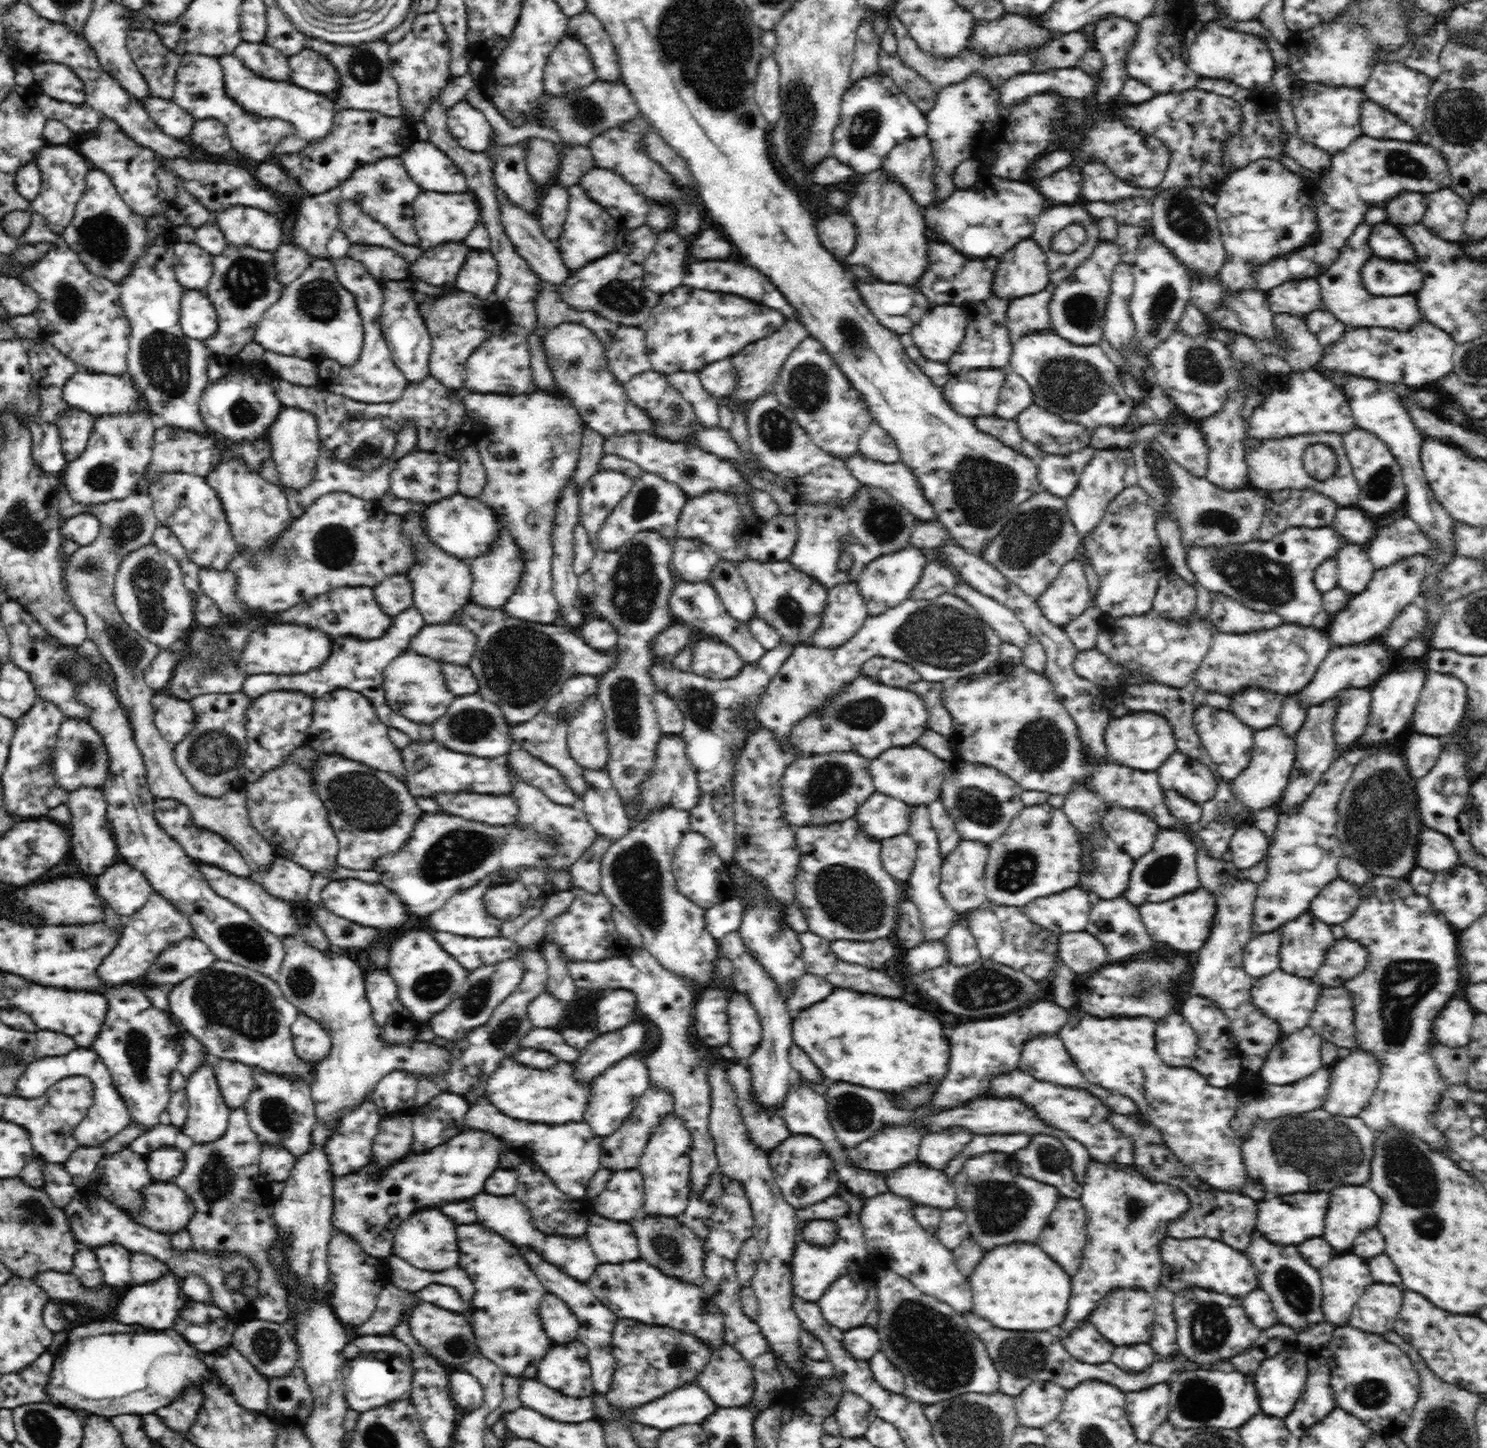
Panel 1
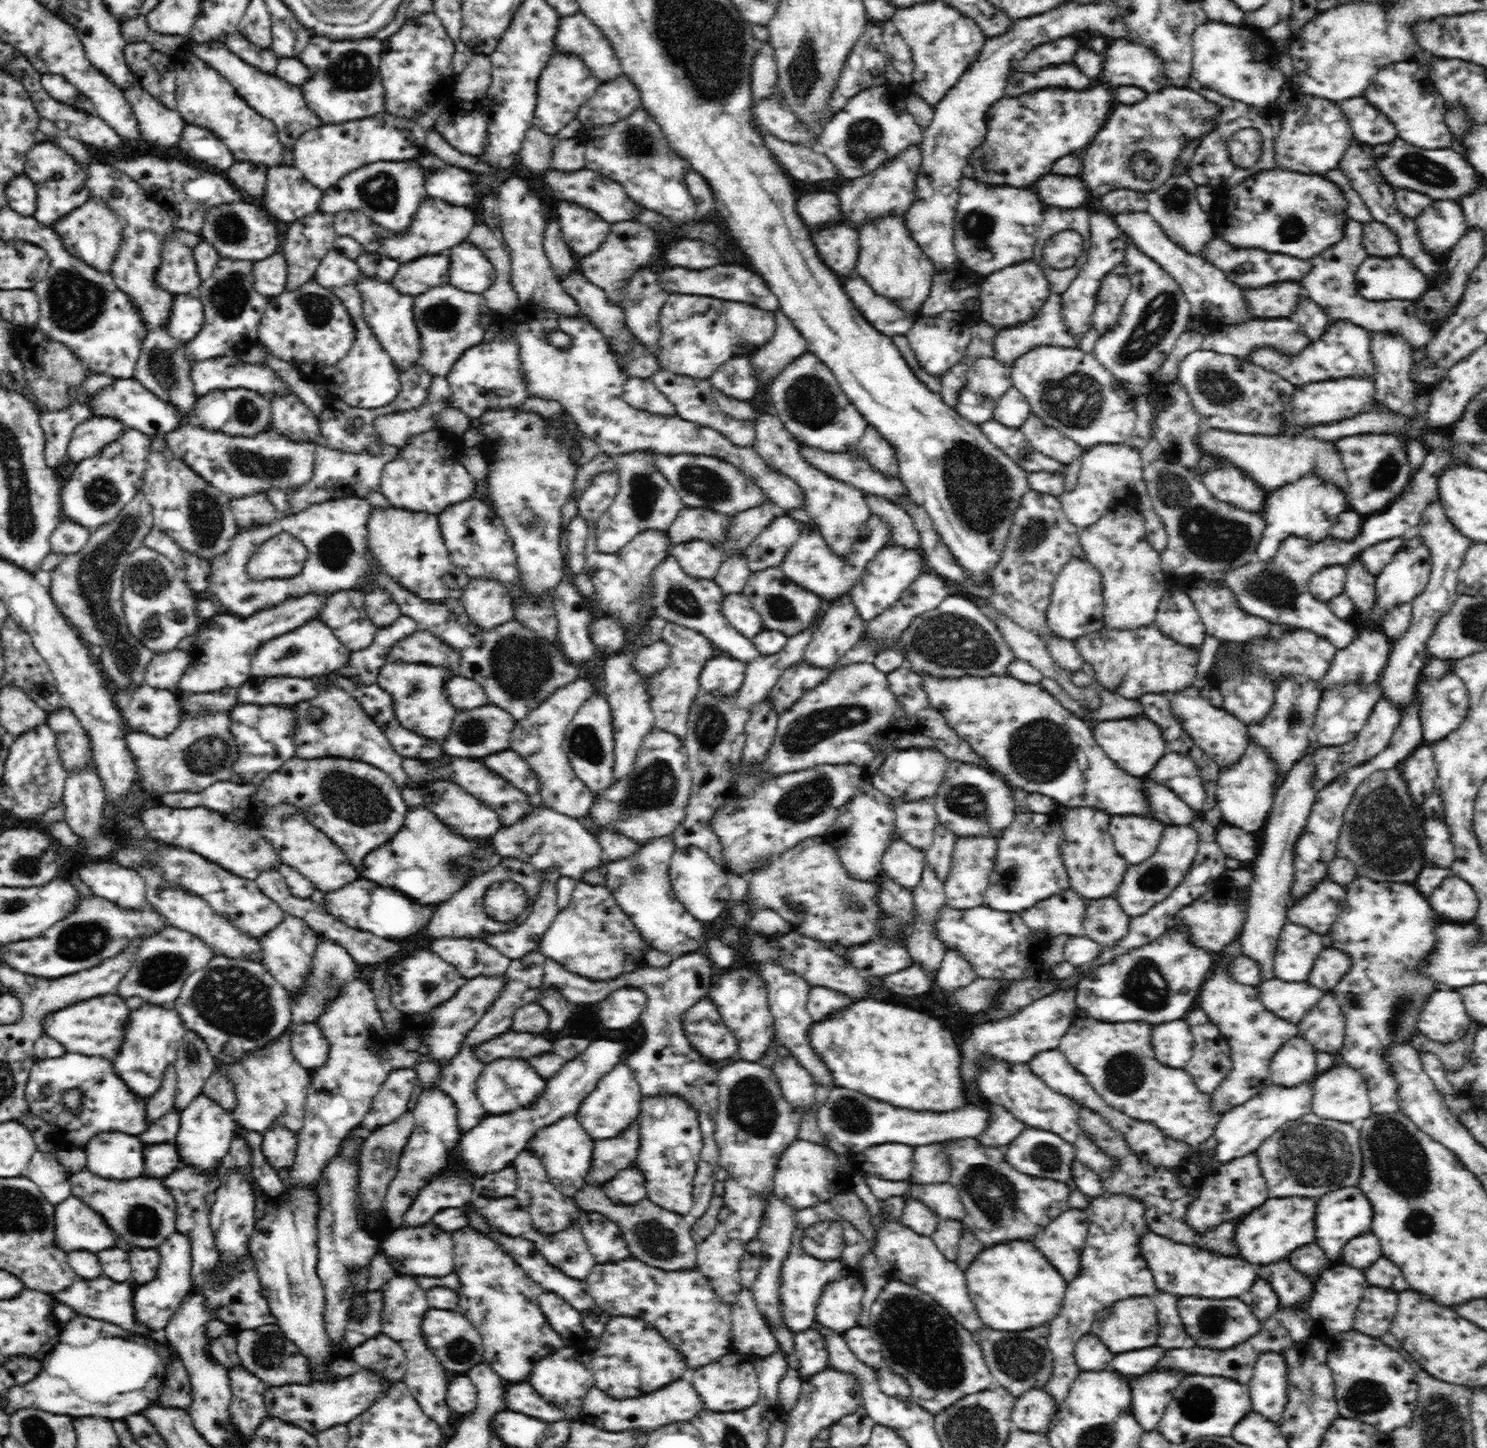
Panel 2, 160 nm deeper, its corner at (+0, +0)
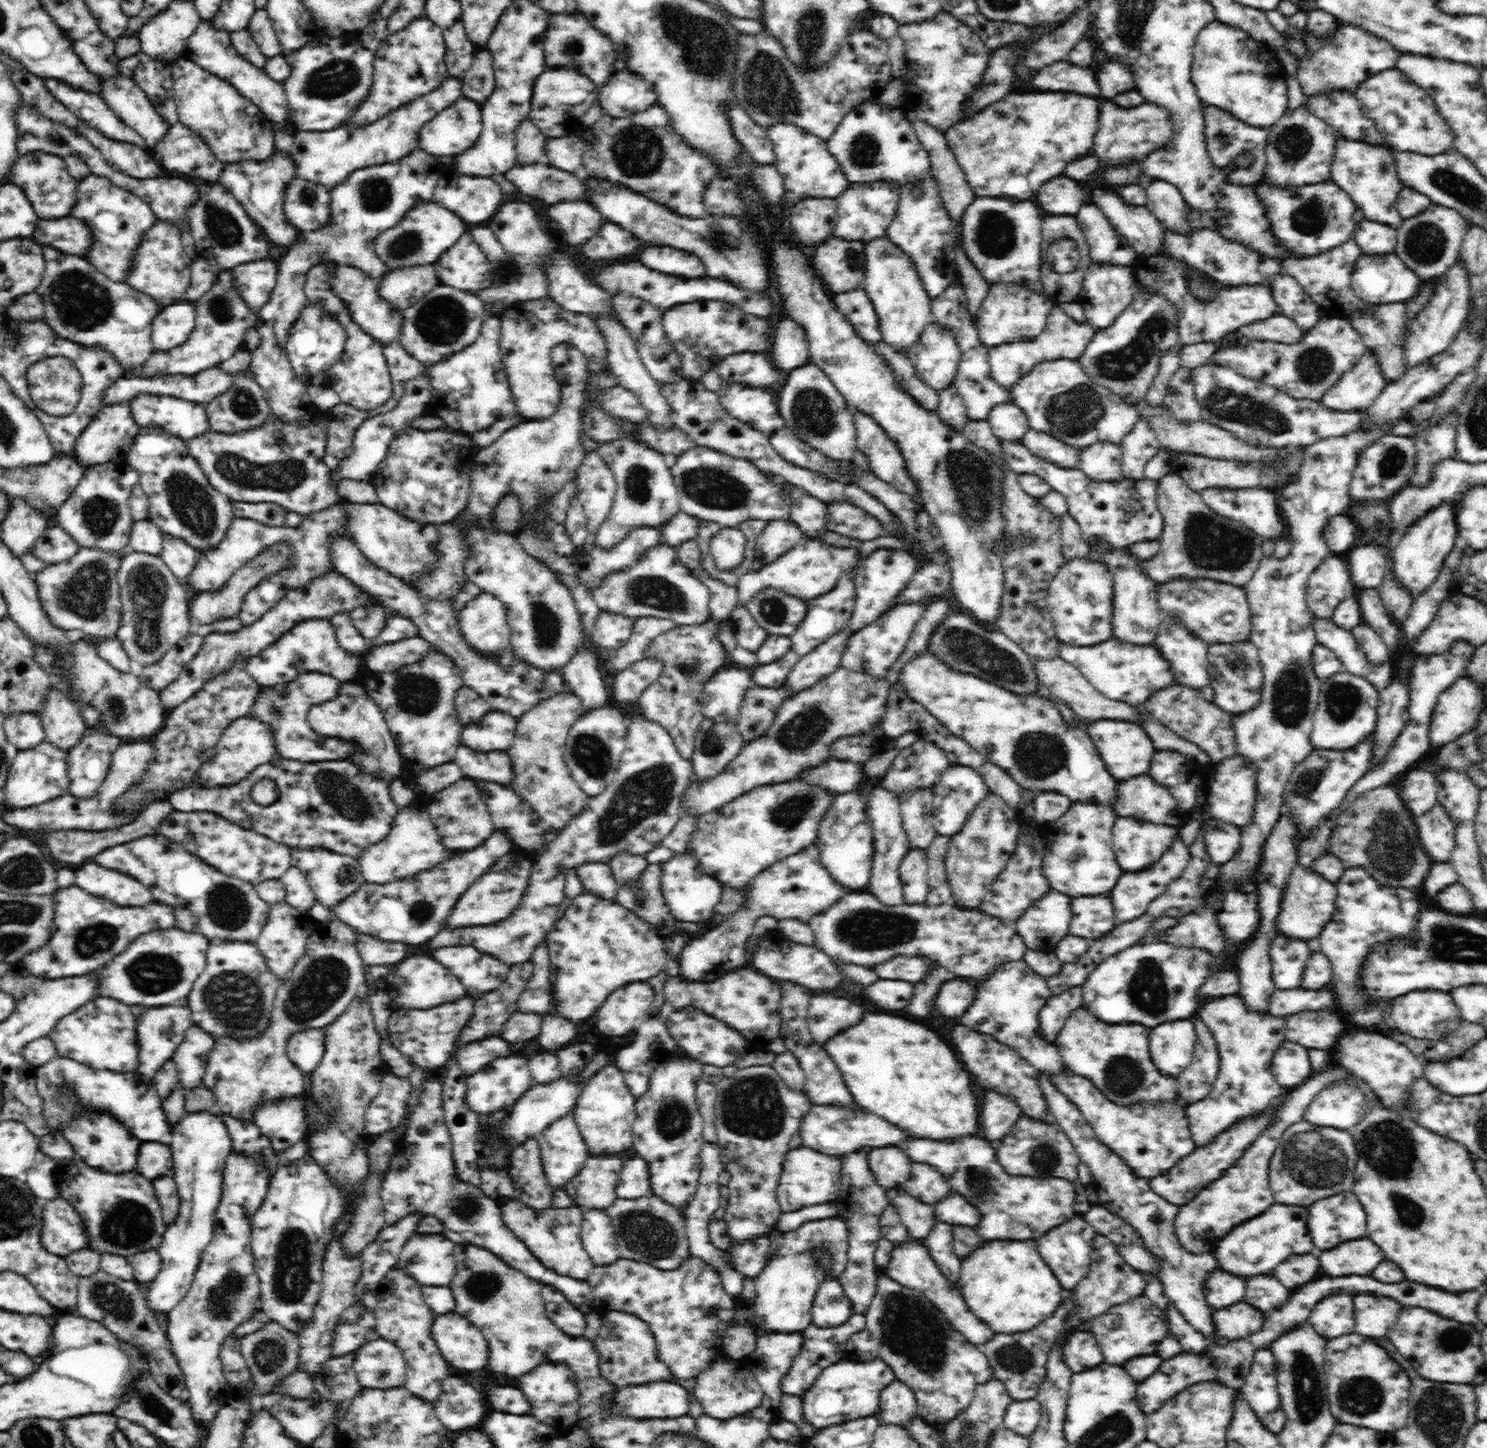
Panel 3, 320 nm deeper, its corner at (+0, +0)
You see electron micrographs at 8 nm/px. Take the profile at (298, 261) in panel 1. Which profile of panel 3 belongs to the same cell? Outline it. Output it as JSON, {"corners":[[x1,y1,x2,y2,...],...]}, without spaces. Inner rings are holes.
{"corners":[[272,259,244,263,232,269,232,286,239,291,246,305,258,310,270,298,277,282,278,266]]}

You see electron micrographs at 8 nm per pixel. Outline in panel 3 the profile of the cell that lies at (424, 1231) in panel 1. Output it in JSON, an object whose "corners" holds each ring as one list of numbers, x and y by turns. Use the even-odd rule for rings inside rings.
{"corners":[[414,1234,404,1244,404,1250,400,1254,396,1268,404,1270,408,1276,418,1280,422,1286,448,1286,456,1274,452,1248,454,1248,454,1244,440,1234]]}

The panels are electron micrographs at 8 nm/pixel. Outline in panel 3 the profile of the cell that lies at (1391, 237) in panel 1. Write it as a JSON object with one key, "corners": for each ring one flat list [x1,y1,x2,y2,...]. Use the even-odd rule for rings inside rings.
{"corners":[[1370,220,1356,224,1353,238,1362,254,1392,254,1397,242,1394,228]]}

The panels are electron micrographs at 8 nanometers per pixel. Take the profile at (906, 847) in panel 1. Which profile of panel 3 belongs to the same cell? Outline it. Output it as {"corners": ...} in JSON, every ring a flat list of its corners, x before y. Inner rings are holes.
{"corners":[[915,848,906,854,900,864,900,877,904,885,903,905,925,903,928,890,928,856,925,848]]}

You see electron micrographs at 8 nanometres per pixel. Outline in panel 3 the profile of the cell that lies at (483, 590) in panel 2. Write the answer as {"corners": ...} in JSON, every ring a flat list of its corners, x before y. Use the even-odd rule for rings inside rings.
{"corners":[[482,592,457,612,458,629,482,657,500,657,511,648,511,630,502,601]]}

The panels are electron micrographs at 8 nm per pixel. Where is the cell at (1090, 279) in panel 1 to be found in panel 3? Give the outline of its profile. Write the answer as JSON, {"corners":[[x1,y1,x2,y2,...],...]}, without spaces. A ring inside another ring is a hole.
{"corners":[[1086,204,1076,212,1082,233,1089,246,1089,255,1098,265,1130,267,1137,252,1133,246,1109,223,1108,217,1096,207]]}

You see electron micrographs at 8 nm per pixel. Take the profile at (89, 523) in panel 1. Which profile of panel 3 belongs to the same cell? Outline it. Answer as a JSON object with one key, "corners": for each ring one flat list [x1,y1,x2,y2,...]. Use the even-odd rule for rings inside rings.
{"corners":[[59,526,47,528,32,548,31,555,48,565,67,561,79,551,79,546,66,531]]}

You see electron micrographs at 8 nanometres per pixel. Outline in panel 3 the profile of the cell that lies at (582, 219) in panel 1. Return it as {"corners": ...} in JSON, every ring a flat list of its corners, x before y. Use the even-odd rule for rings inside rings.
{"corners":[[586,202,554,204,548,208,548,216,560,224,564,232,562,241,570,246,578,246,586,238,592,238,605,222,602,215]]}

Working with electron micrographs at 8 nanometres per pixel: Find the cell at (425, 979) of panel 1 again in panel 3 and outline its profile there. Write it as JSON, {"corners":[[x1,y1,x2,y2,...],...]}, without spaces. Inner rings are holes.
{"corners":[[426,956,408,958,392,970,394,974,392,974,388,994,390,994,391,1002,394,1002,394,1008,426,1010,446,1002,456,1002,467,992,459,979,454,974,450,974,450,970,444,968,440,962,436,962,434,958,426,958]]}

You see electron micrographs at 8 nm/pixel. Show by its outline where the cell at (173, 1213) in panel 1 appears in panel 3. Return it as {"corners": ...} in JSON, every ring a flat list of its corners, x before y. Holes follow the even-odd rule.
{"corners":[[75,1156,68,1162,57,1161,53,1176,58,1185,58,1197,66,1199,72,1209,80,1214,84,1229,88,1232,86,1248,99,1255,129,1257,160,1246,167,1225,162,1221,162,1211,151,1180,136,1170,108,1173,88,1166]]}

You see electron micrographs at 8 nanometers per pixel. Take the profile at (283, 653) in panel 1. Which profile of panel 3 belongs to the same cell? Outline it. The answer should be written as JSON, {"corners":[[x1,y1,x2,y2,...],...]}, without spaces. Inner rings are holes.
{"corners":[[316,618,298,622,292,630,274,642,247,662,249,675,262,687,292,682,304,673,328,674,341,683,352,680,361,671,360,657,340,648,335,635,335,628,330,619]]}

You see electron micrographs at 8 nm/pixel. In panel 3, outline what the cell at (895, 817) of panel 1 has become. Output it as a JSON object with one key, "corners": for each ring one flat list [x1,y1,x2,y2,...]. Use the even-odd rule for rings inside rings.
{"corners":[[848,791,837,795,832,801,827,814,820,822,814,846,819,849,821,866,828,873,850,890,861,890,869,884,872,862,875,854,875,838,872,828,868,825,867,814,864,814,863,794,858,791]]}

